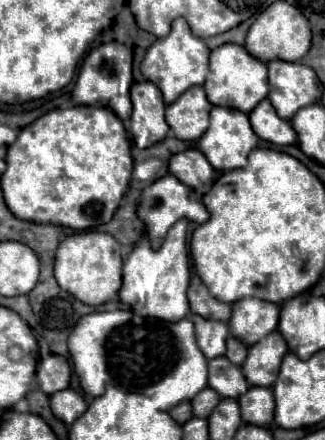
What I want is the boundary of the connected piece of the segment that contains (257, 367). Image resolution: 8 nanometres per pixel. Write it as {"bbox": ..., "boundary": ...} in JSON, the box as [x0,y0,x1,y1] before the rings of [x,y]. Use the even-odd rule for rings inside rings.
{"bbox":[241,331,287,387],"boundary":[[[277,331],[269,333],[265,339],[249,347],[249,355],[241,365],[247,383],[259,387],[273,387],[281,367],[281,359],[287,351],[287,343]]]}

